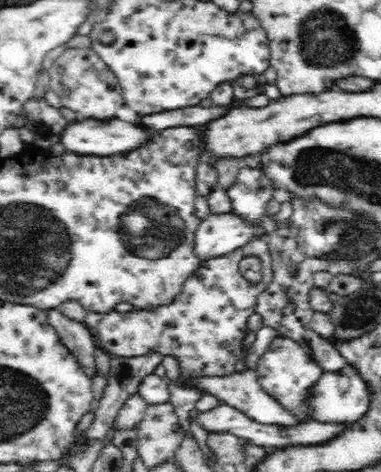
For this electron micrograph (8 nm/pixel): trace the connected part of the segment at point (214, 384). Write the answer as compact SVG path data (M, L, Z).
M240 367L238 370L233 371L227 376L219 376L216 378L201 378L201 380L186 380L182 378L183 384L189 384L193 388L198 388L202 392L207 392L216 396L219 400L225 401L227 404L241 409L245 414L248 414L251 419L263 424L278 424L283 428L295 428L299 424L303 424L307 419L301 419L299 415L295 415L293 411L285 409L283 405L279 404L275 397L267 394L259 379L257 379L256 368L253 367Z

